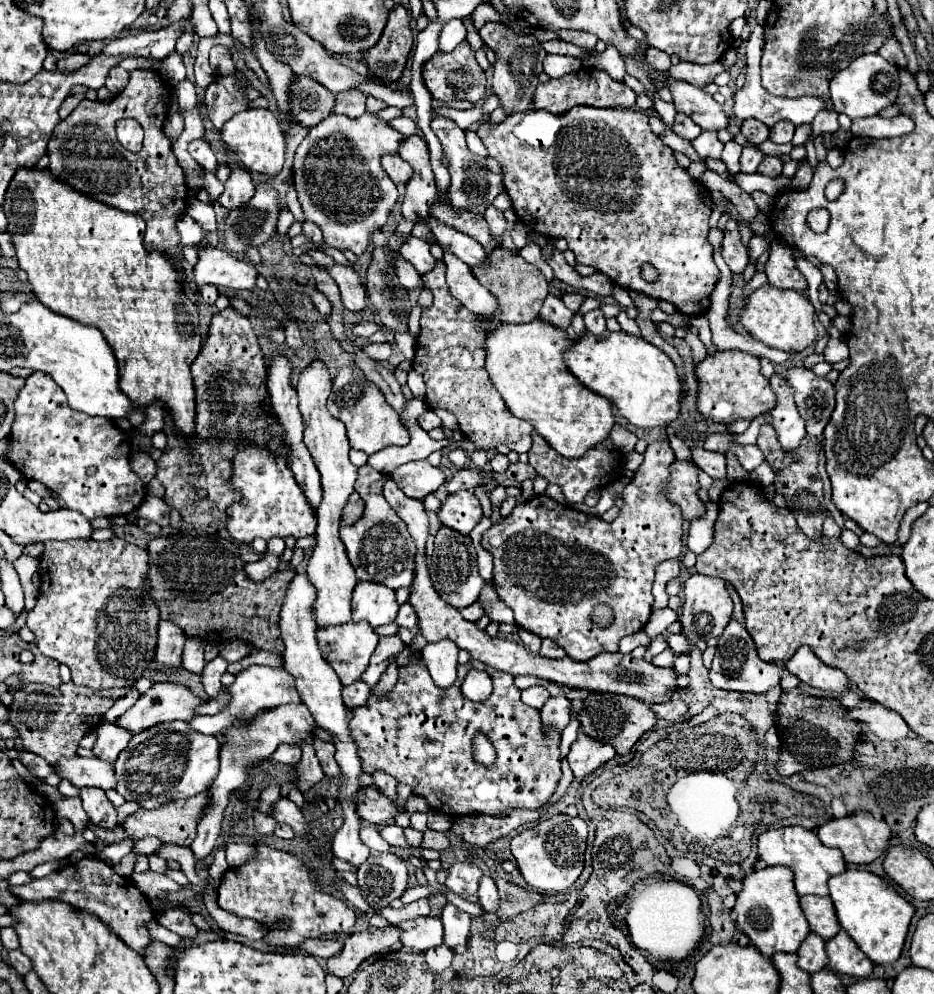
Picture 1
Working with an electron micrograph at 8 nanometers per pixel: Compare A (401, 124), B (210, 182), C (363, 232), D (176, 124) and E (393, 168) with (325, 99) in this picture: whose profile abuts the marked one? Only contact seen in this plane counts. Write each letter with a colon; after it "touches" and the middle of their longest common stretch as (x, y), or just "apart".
A: apart
B: apart
C: touches (320, 120)
D: apart
E: apart

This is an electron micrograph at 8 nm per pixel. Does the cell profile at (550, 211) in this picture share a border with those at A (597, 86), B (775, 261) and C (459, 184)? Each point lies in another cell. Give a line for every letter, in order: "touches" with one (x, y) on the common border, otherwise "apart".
A: touches (579, 105)
B: apart
C: touches (502, 182)

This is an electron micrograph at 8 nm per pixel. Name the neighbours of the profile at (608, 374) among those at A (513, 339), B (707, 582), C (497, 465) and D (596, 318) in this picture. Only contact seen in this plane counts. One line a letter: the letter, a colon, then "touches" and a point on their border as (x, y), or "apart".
A: touches (583, 383)
B: apart
C: apart
D: touches (595, 335)

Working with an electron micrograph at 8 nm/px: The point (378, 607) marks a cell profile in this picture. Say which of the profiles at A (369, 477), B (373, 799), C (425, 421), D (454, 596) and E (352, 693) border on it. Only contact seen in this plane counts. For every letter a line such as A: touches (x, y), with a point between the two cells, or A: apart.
A: touches (377, 582)
B: apart
C: apart
D: apart
E: apart

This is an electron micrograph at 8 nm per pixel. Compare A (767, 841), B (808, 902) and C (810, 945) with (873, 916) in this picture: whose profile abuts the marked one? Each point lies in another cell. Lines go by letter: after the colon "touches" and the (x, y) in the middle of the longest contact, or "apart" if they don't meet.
A: touches (834, 876)
B: touches (835, 911)
C: apart

